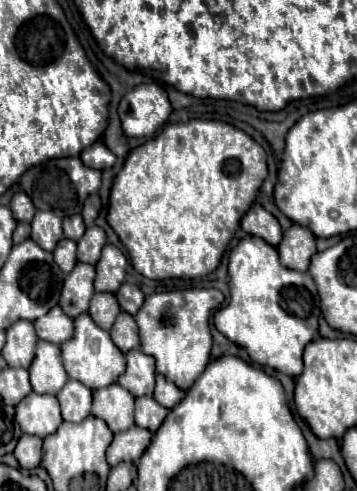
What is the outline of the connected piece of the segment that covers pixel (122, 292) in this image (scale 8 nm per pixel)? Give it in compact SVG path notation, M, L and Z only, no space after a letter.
M124 282L120 286L120 290L116 292L116 300L124 312L130 312L134 316L140 310L140 306L144 304L144 294L136 284Z

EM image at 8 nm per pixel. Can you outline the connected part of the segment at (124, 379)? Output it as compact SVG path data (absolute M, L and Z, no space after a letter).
M130 350L126 354L126 372L118 378L118 384L132 396L152 396L154 392L154 358L142 350Z

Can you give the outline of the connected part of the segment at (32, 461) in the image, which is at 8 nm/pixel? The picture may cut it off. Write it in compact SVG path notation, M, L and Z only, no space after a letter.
M24 434L18 440L14 456L16 456L20 468L36 468L40 464L40 458L42 458L42 438Z

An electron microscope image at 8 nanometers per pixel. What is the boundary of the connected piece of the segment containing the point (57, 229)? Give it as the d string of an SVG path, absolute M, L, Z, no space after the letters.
M36 212L32 220L32 240L52 252L62 238L62 220L54 216L54 212Z

